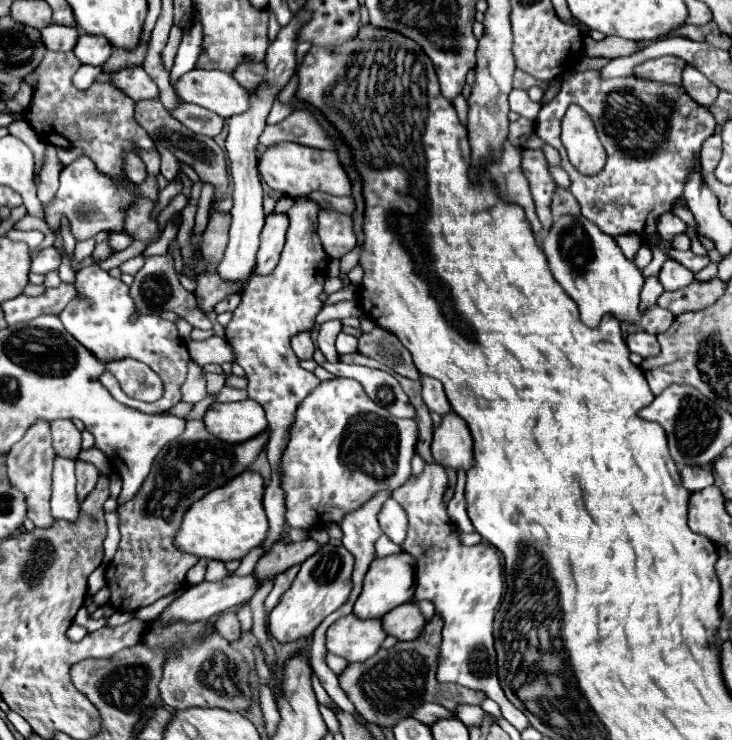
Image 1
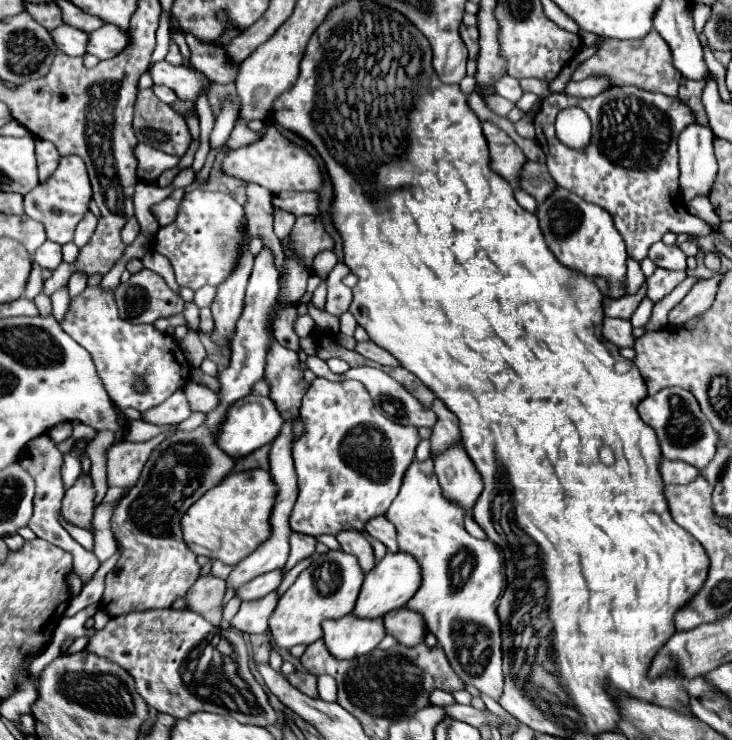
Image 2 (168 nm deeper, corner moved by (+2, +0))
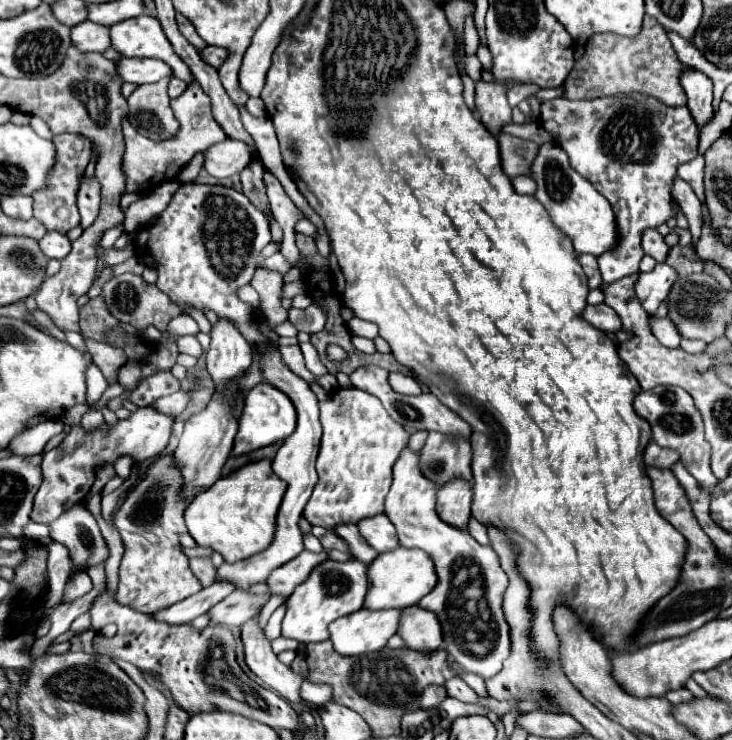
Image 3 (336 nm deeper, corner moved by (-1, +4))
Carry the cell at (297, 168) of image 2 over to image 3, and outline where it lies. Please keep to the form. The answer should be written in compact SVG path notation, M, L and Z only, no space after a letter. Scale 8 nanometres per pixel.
M235 140L213 144L203 154L205 154L203 168L215 178L229 178L233 174L239 174L251 162L253 156L247 144Z

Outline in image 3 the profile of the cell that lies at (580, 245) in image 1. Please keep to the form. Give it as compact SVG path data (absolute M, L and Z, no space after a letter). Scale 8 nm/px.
M547 142L539 146L539 152L531 164L531 178L537 182L535 198L547 208L555 226L559 226L573 242L579 254L593 254L607 252L615 244L615 214L611 204L585 180L577 174L571 164L569 156L559 148L555 142Z

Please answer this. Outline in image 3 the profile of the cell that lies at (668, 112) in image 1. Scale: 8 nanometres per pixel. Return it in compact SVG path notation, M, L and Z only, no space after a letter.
M623 94L595 100L555 98L541 104L541 126L557 136L557 144L569 154L571 166L581 176L585 176L599 194L607 198L615 212L619 234L617 246L597 258L603 284L611 284L639 272L639 262L645 254L641 248L641 232L645 228L657 228L659 224L665 224L669 218L675 216L675 210L671 206L671 180L677 174L675 168L681 160L693 160L697 156L695 150L699 144L699 128L687 106L667 108L659 104L659 100L645 94Z

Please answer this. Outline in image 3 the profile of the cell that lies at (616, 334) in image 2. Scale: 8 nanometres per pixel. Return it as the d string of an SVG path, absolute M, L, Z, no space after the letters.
M597 304L597 306L587 306L581 312L581 318L587 320L591 326L603 332L617 332L621 330L619 316L615 316L615 310L607 304Z

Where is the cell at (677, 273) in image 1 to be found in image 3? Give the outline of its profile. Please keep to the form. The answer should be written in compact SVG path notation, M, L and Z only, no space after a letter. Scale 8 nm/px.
M657 264L651 272L639 274L635 282L635 294L643 306L643 310L653 316L659 304L667 298L671 284L677 280L677 272L667 264Z

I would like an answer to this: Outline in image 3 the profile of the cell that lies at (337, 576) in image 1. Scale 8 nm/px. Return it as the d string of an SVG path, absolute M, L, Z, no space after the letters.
M327 560L319 564L309 578L295 588L287 600L287 614L283 618L283 638L293 638L297 642L323 642L329 640L329 624L341 616L353 614L363 608L363 600L369 588L367 566L359 560L333 562Z

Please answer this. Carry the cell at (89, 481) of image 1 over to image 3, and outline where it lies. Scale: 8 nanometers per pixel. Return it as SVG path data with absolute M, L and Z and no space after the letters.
M81 504L71 508L71 512L63 512L63 516L49 526L51 538L69 550L69 558L73 562L71 574L85 572L87 568L103 564L109 558L109 548L93 514Z

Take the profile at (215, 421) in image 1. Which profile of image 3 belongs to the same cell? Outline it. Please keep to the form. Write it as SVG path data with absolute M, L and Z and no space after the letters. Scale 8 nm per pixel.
M267 382L257 384L255 388L251 388L247 392L247 404L243 406L243 416L239 418L239 432L235 436L233 454L241 456L241 454L253 452L257 448L269 446L273 442L285 440L289 434L293 434L295 420L297 420L295 406L291 404L291 398L285 392L281 392L279 388L275 388Z

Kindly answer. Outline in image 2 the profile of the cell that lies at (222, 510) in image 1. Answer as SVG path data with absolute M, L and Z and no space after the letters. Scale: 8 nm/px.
M246 470L228 474L212 492L206 492L182 516L184 542L196 556L220 560L236 566L268 538L268 512L272 510L272 476L266 470Z

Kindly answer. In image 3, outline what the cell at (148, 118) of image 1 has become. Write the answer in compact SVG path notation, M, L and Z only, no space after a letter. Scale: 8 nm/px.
M163 78L155 84L137 86L127 100L131 126L151 140L167 140L175 136L179 126L169 106L167 84L169 78Z

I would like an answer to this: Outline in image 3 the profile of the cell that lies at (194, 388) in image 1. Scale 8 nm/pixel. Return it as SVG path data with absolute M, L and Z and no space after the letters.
M139 408L131 412L129 418L119 420L117 424L101 424L95 430L85 430L83 426L71 426L63 442L51 452L43 454L43 484L35 494L35 504L31 512L33 522L49 524L59 518L65 510L79 504L95 482L95 474L105 464L115 464L119 456L131 456L135 462L147 458L157 458L169 444L175 418L159 416L151 408Z

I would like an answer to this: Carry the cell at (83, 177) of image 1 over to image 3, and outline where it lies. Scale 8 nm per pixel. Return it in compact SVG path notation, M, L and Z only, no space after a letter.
M59 134L53 136L57 146L57 166L51 170L51 188L43 192L35 192L33 196L33 214L47 228L67 234L71 228L79 224L79 210L75 204L75 192L79 190L79 176L83 176L89 160L91 160L91 140L79 134Z

